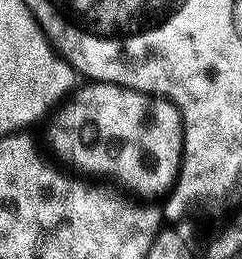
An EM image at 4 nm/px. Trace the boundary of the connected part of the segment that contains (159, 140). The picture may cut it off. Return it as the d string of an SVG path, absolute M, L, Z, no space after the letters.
M87 81L84 84L46 124L47 139L60 155L58 158L64 164L72 163L76 172L91 177L113 175L125 183L128 190L143 194L140 196L166 196L175 186L183 163L181 113L161 95L149 95L116 83Z

